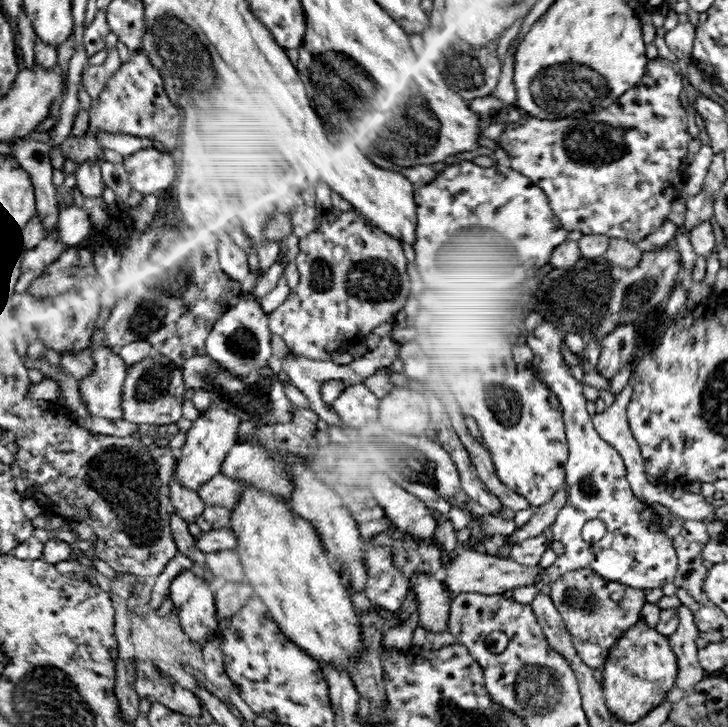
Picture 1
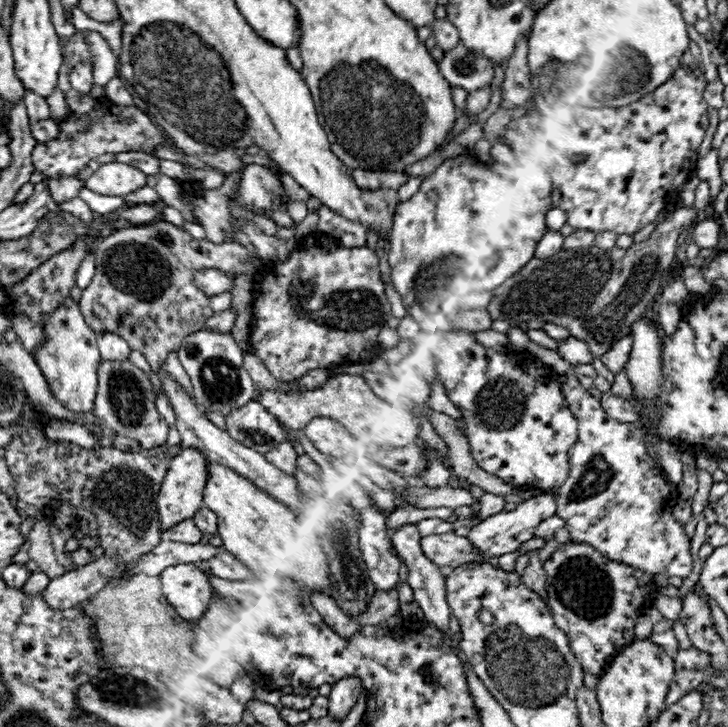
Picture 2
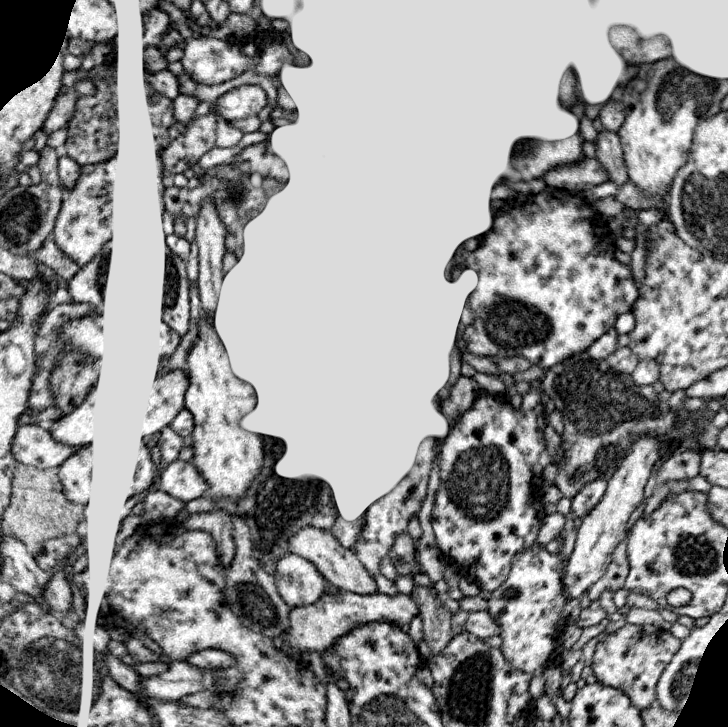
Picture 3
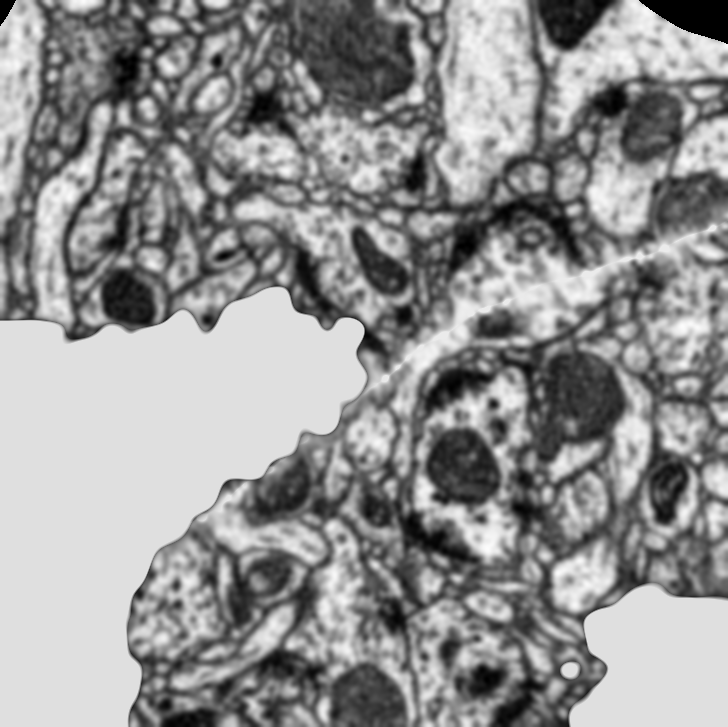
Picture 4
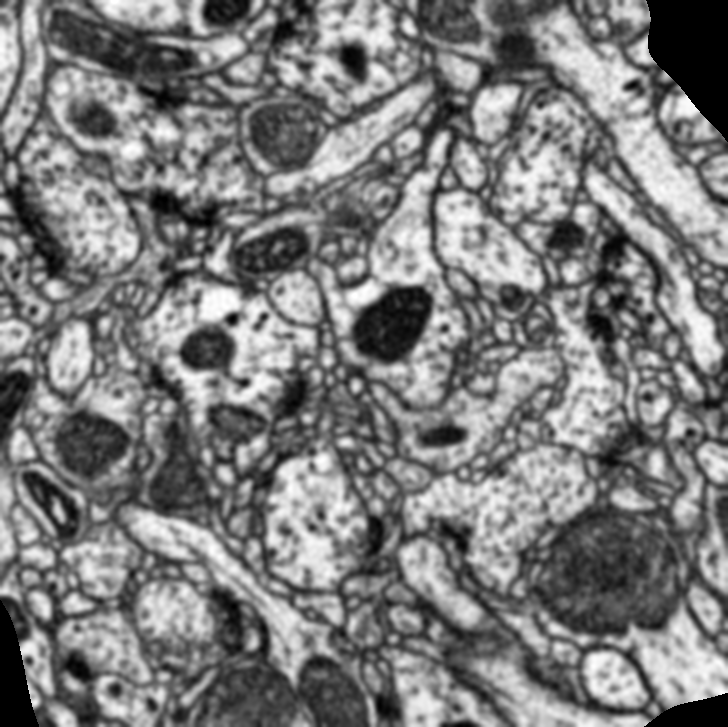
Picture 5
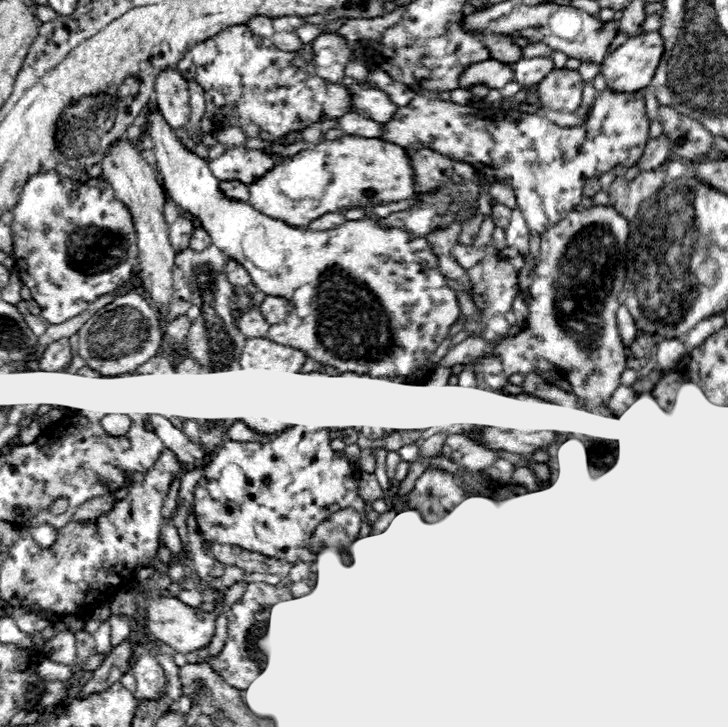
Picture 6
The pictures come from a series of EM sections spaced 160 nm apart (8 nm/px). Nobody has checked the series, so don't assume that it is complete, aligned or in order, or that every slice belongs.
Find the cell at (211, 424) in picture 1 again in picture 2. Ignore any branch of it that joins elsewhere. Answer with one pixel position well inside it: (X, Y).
(181, 494)

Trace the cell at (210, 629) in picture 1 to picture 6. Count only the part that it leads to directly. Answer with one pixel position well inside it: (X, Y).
(247, 163)

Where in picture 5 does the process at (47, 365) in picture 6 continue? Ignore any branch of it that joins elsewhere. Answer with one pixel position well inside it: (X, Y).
(248, 68)

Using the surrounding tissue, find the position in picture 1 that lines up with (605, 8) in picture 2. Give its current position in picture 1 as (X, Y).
(592, 6)

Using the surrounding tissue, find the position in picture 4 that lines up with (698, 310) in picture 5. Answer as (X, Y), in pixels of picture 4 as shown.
(78, 133)

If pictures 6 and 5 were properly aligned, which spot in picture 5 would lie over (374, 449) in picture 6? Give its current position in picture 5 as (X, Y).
(326, 415)

